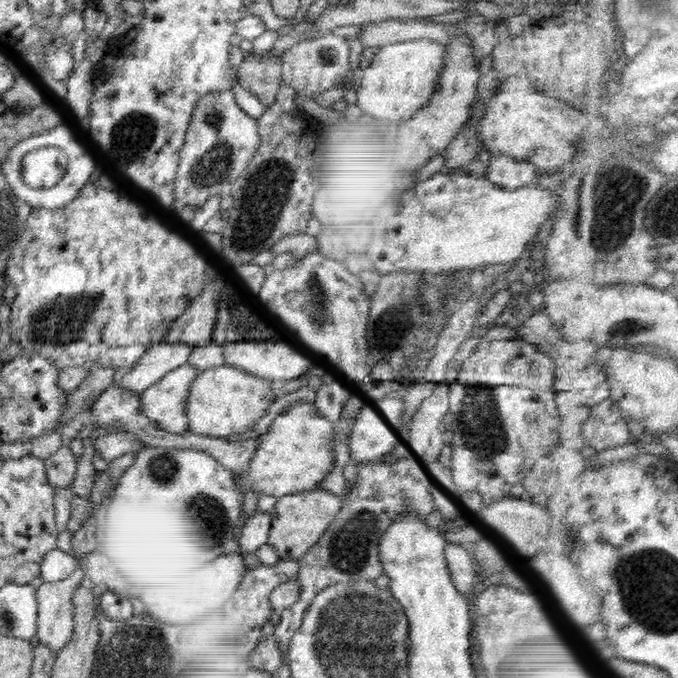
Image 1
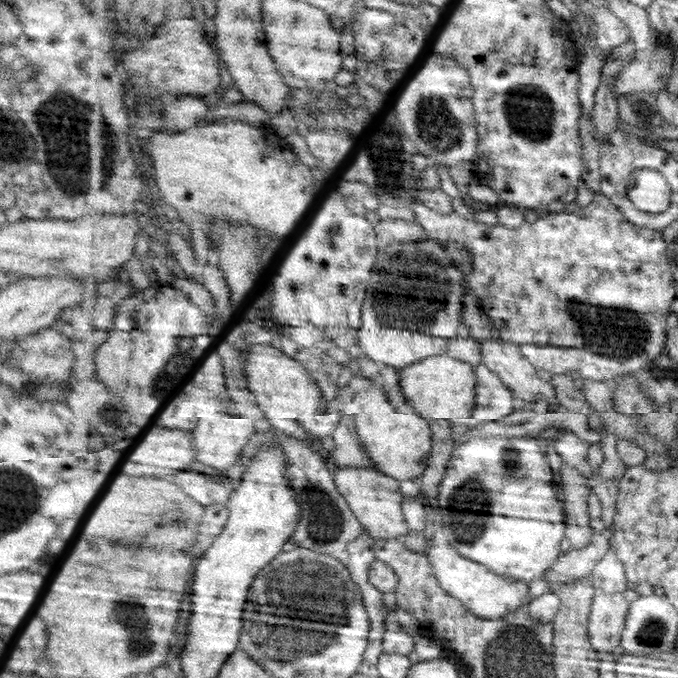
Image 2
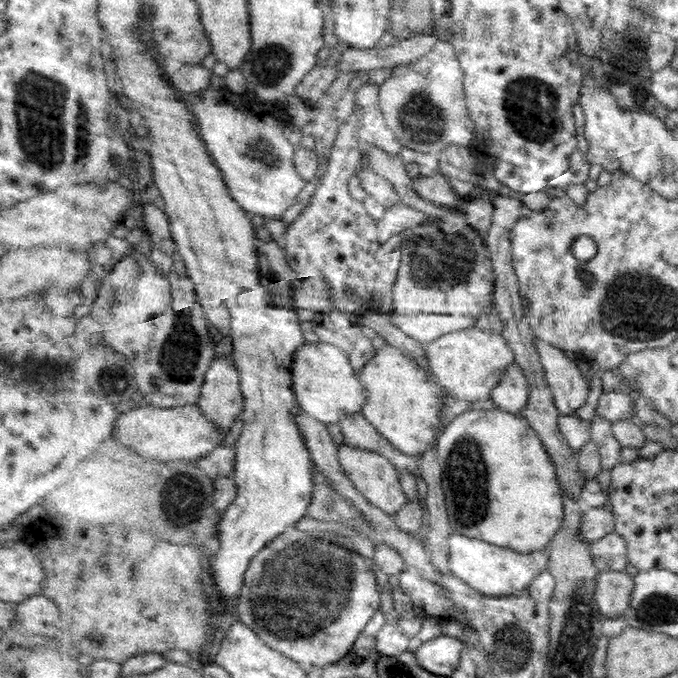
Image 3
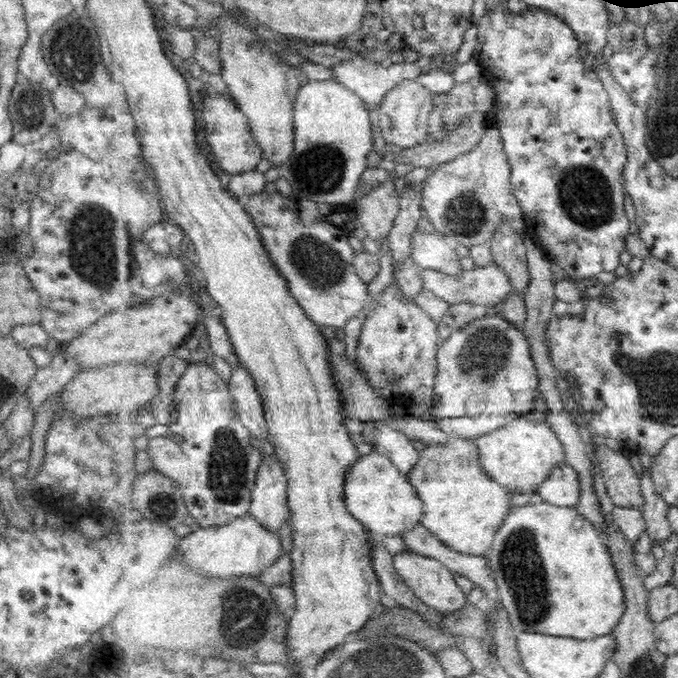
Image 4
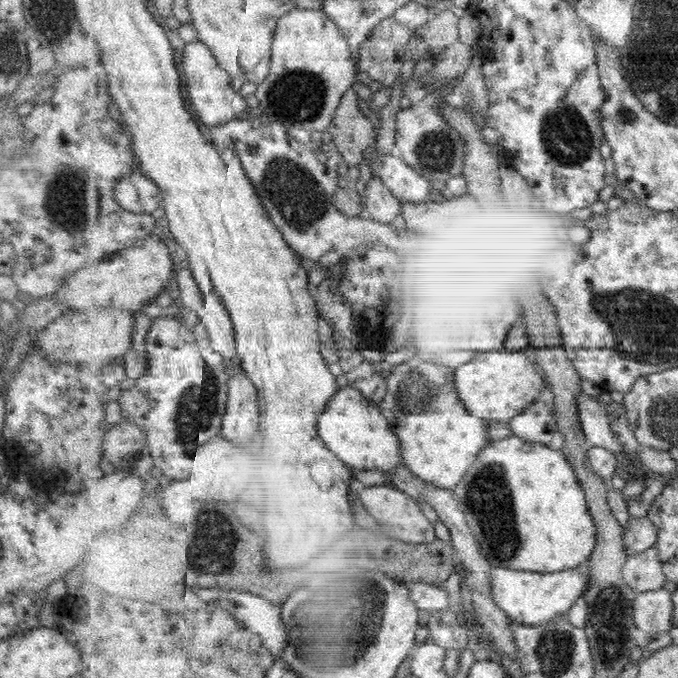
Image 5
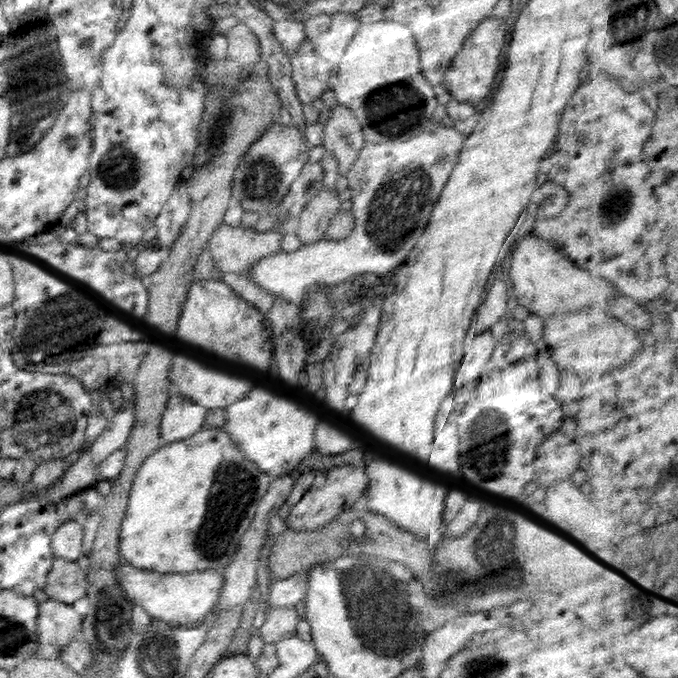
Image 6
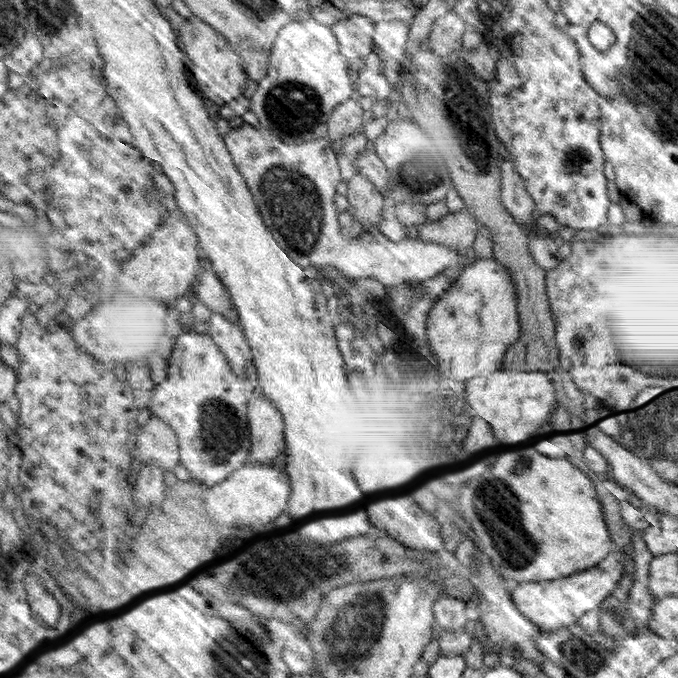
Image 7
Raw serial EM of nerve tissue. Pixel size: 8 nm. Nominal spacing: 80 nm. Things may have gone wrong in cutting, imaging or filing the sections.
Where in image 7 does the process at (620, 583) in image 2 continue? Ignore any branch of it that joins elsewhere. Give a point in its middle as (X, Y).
(667, 578)

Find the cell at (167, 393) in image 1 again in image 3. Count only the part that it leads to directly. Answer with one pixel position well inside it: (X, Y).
(513, 394)

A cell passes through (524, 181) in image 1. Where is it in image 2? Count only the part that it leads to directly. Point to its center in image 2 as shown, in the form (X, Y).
(185, 113)

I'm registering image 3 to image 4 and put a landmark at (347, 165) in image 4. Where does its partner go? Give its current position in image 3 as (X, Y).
(302, 63)

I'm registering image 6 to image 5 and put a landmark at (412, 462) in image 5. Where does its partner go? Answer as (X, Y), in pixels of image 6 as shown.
(314, 443)

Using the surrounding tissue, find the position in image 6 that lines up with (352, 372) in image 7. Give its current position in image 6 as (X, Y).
(358, 363)

